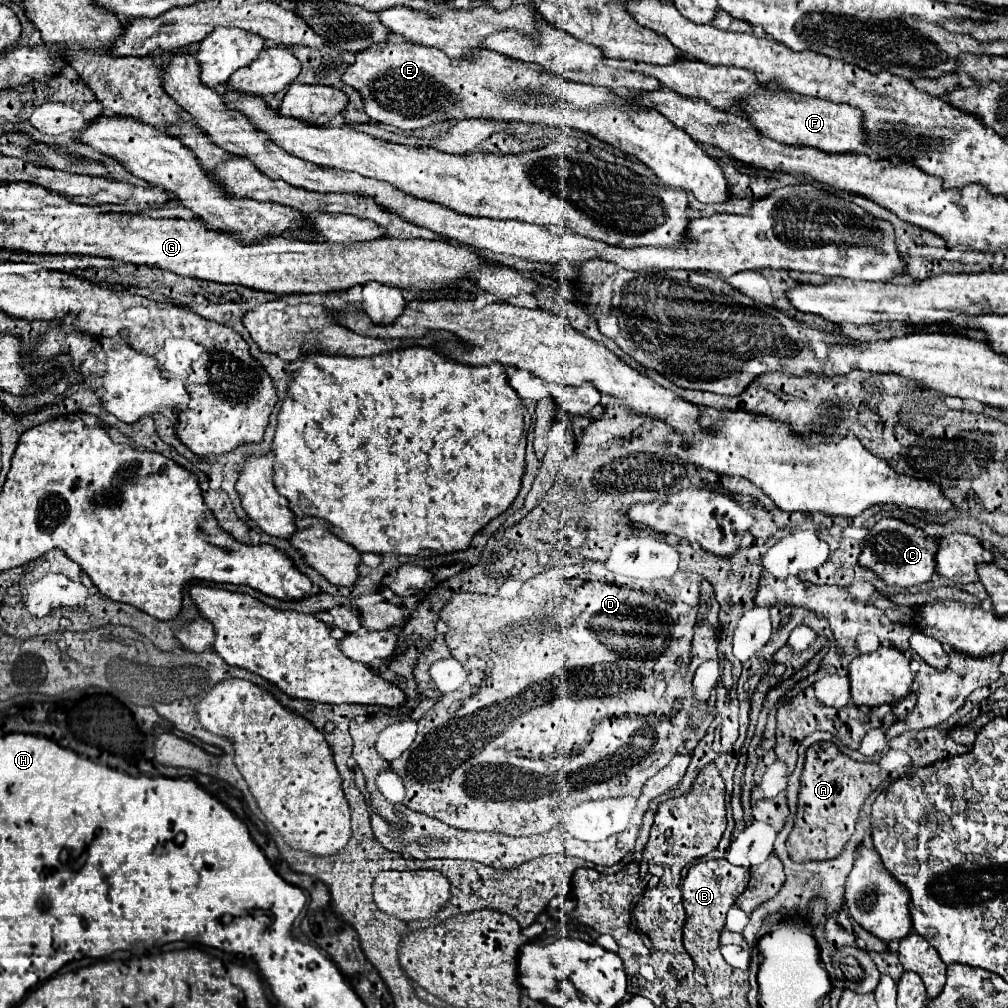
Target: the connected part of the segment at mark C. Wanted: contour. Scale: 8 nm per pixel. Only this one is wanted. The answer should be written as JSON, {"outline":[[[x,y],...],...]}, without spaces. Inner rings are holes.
{"outline":[[[882,518],[878,524],[870,528],[868,542],[864,542],[860,564],[876,572],[886,584],[896,584],[902,588],[924,584],[932,580],[936,572],[936,552],[938,540],[924,534],[920,528],[898,520],[898,518]]]}

